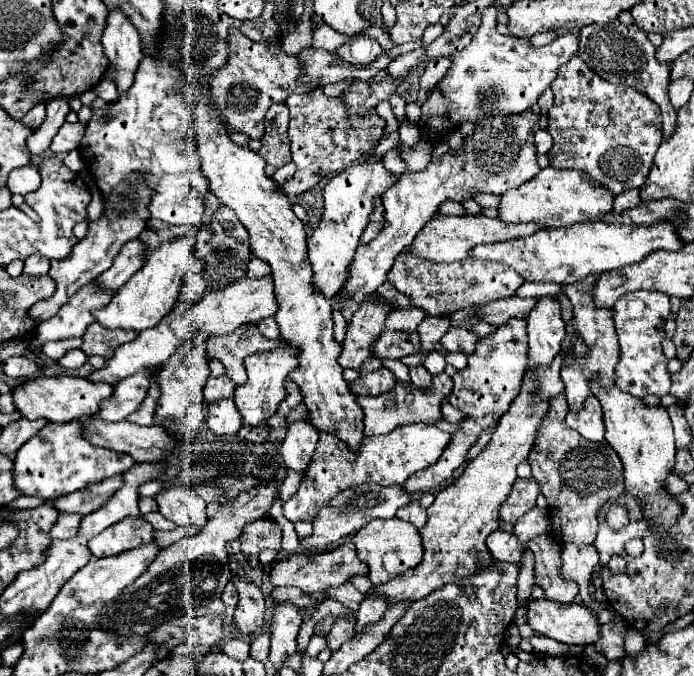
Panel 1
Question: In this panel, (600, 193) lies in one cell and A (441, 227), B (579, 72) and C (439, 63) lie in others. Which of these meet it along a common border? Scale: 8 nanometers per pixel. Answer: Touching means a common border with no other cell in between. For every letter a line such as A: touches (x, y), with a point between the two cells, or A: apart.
A: touches (522, 222)
B: touches (587, 174)
C: apart

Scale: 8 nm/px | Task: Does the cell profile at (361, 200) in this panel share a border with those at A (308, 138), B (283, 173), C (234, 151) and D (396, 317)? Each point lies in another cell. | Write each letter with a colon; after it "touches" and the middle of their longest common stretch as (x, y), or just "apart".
A: touches (343, 168)
B: apart
C: touches (311, 273)
D: apart

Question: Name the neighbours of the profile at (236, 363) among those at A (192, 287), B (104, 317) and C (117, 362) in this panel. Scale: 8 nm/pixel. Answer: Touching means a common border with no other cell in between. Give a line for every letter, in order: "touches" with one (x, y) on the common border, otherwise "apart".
A: apart
B: apart
C: touches (234, 330)

